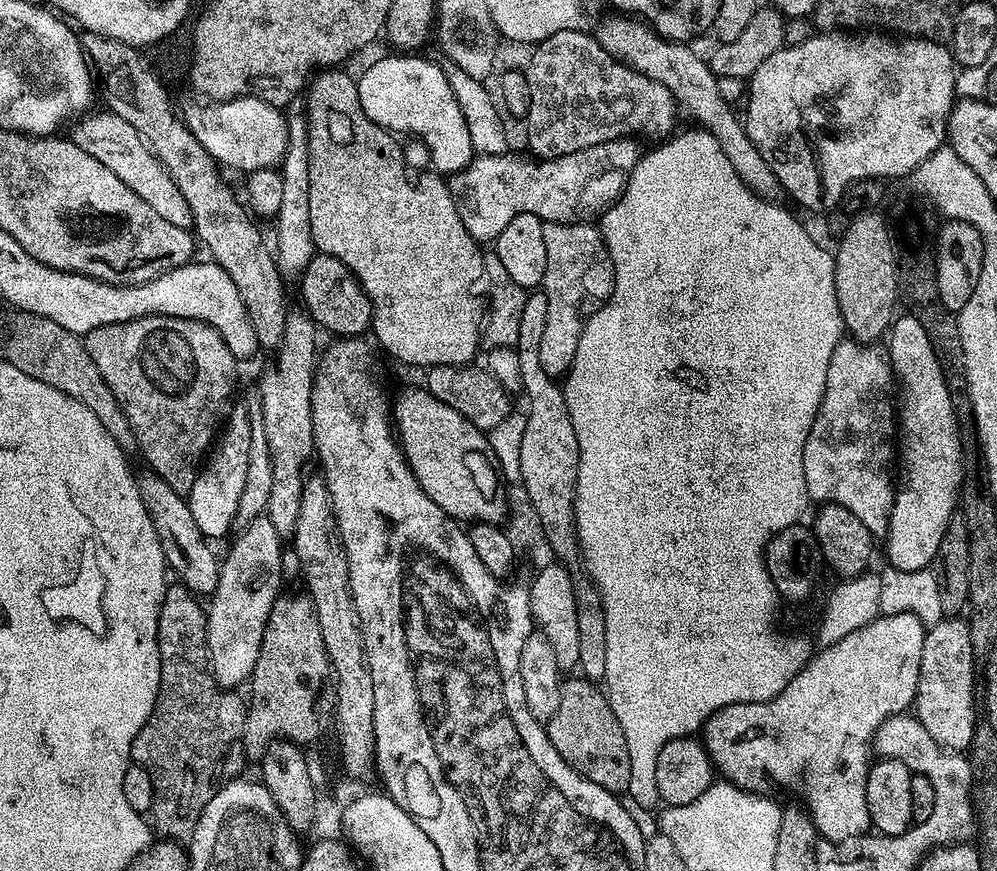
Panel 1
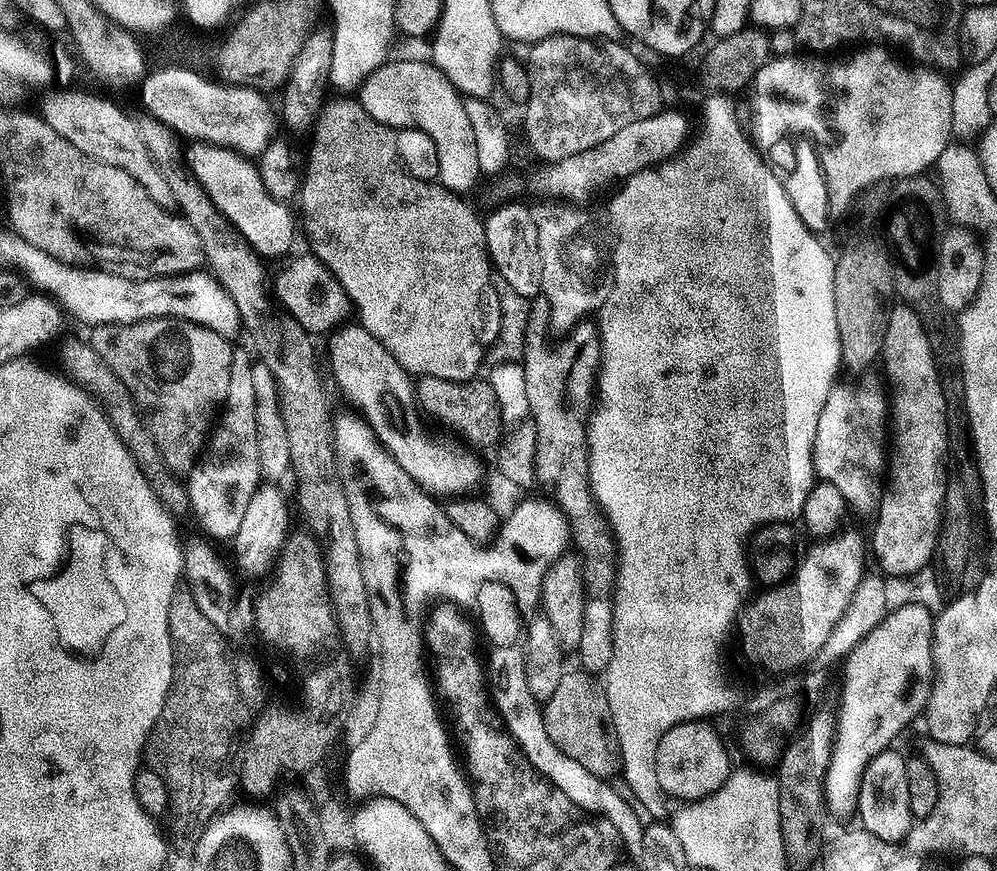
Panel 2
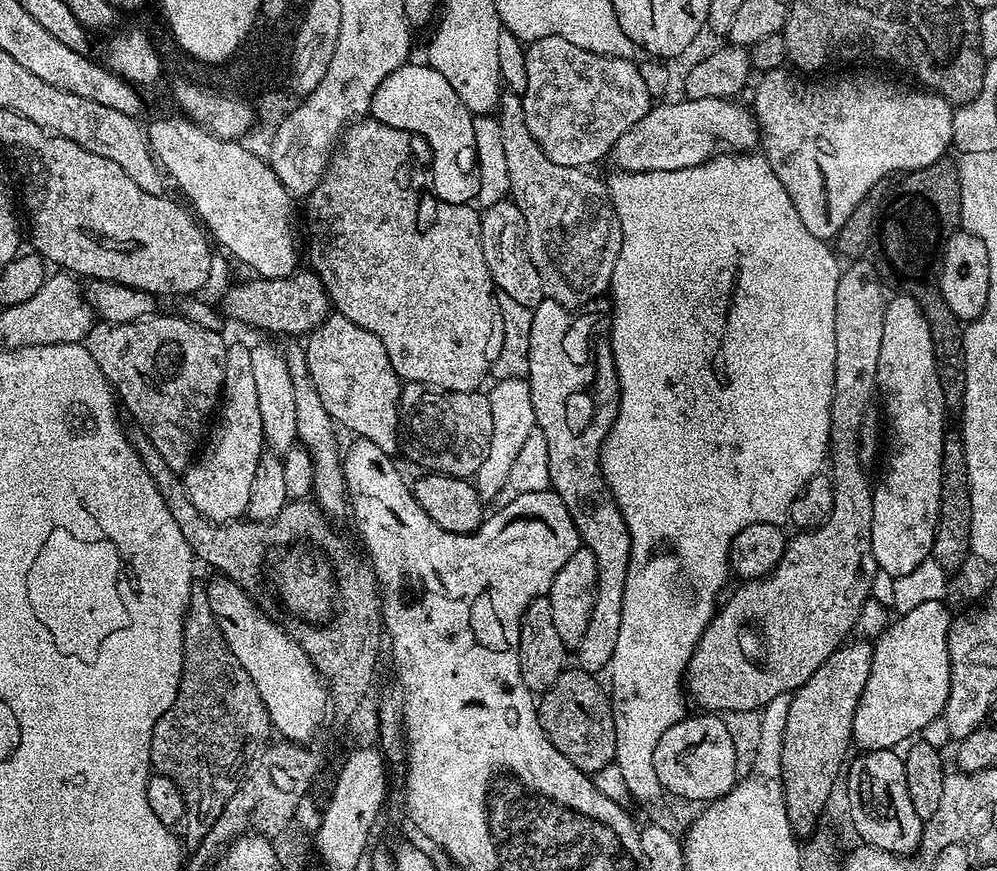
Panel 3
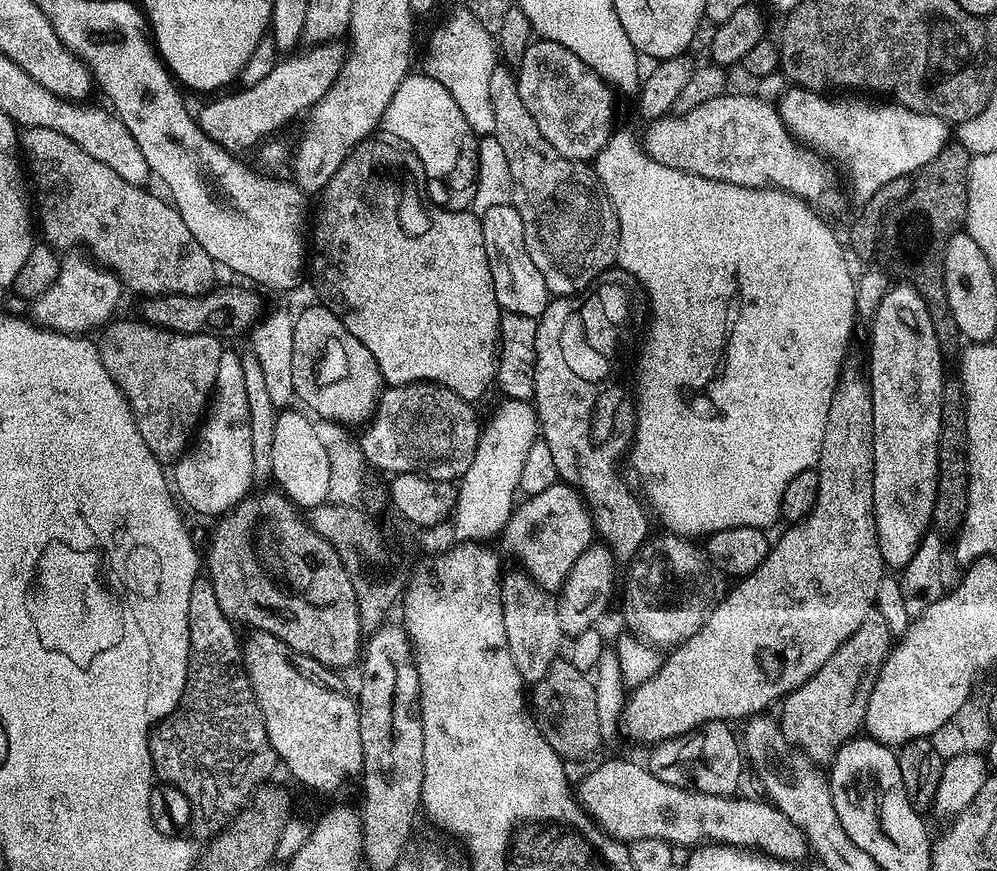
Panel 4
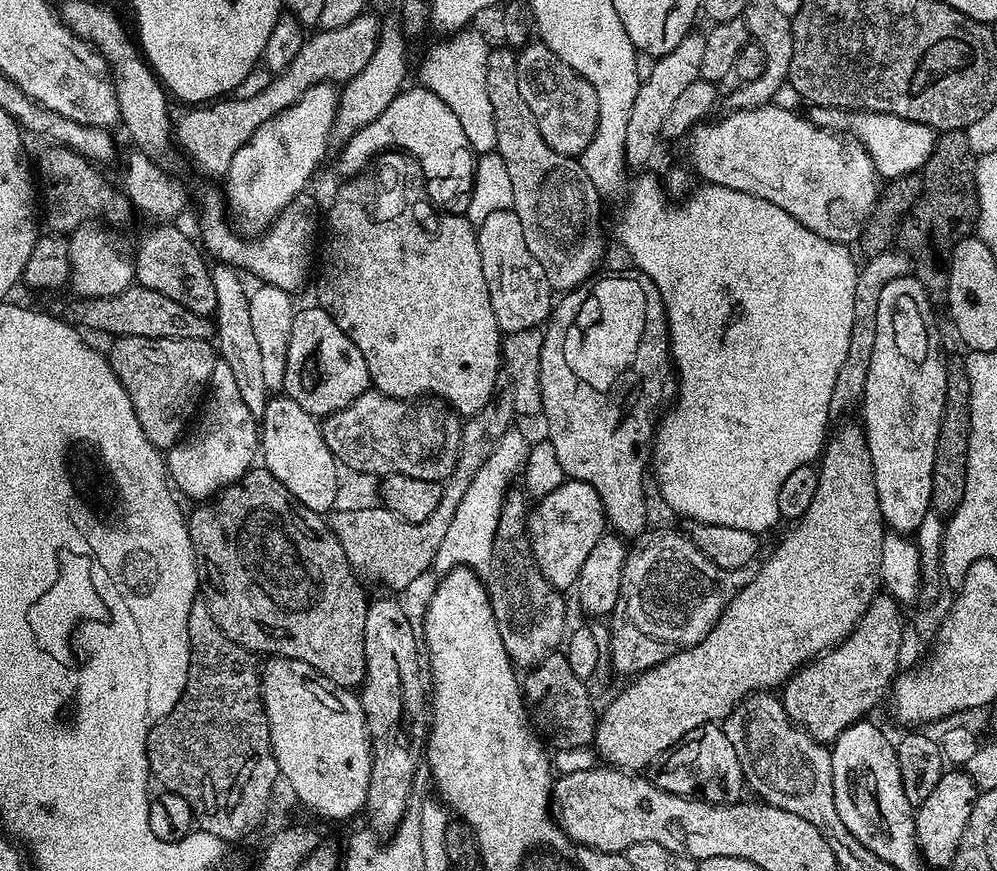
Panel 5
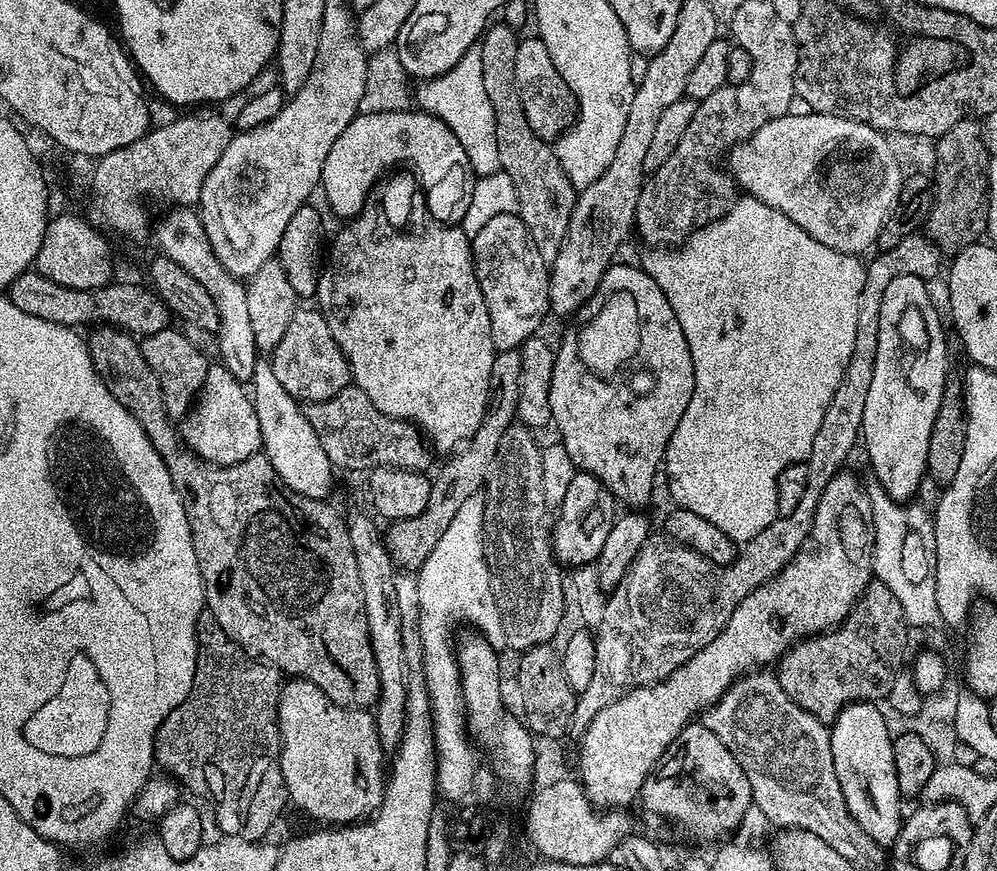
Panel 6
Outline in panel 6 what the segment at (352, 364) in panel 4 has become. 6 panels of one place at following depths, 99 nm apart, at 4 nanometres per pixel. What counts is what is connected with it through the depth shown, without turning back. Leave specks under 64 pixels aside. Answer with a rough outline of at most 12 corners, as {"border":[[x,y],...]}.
{"border":[[312,306],[297,307],[270,353],[299,402],[334,398],[352,379]]}

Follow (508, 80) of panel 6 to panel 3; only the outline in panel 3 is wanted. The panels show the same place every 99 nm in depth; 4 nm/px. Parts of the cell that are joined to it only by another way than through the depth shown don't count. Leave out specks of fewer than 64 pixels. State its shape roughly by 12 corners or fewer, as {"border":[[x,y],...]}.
{"border":[[501,91],[510,199],[545,297],[575,310],[622,246],[607,183],[546,158]]}

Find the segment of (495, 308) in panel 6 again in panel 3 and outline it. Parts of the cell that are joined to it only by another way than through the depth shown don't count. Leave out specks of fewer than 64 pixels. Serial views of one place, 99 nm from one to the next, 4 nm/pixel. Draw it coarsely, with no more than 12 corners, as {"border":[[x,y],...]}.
{"border":[[505,198],[483,209],[482,254],[500,292],[545,299],[524,245],[526,218]]}

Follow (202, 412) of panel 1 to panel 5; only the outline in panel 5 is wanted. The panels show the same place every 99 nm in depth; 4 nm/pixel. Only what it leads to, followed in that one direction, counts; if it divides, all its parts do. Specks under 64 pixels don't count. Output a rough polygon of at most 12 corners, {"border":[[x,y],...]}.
{"border":[[117,336],[108,365],[161,450],[189,431],[218,352]]}

